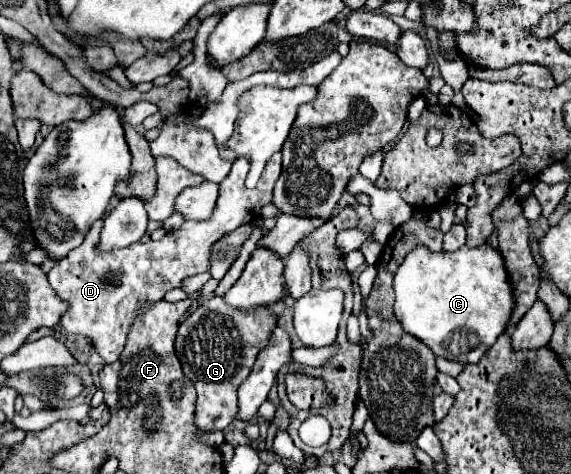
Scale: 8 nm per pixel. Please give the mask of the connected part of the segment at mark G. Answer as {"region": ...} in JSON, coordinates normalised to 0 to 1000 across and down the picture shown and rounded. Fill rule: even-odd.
{"region":[[[391,629],[352,637],[352,646],[317,679],[306,738],[320,785],[345,819],[342,882],[352,907],[394,907],[415,882],[415,823],[440,785],[454,738],[468,730],[468,713],[482,688],[485,675],[471,654],[461,650],[447,662],[426,662],[426,654],[405,654]]]}

